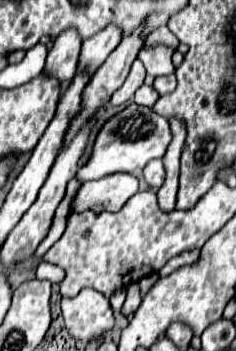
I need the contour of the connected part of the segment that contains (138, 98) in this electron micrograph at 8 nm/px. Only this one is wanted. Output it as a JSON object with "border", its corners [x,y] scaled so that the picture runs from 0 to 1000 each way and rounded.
{"border":[[[606,242],[606,248],[589,248],[581,254],[581,265],[572,265],[572,293],[581,299],[614,299],[614,305],[648,305],[657,299],[657,288],[665,288],[665,259],[648,254],[648,248],[623,248],[623,242]]]}

